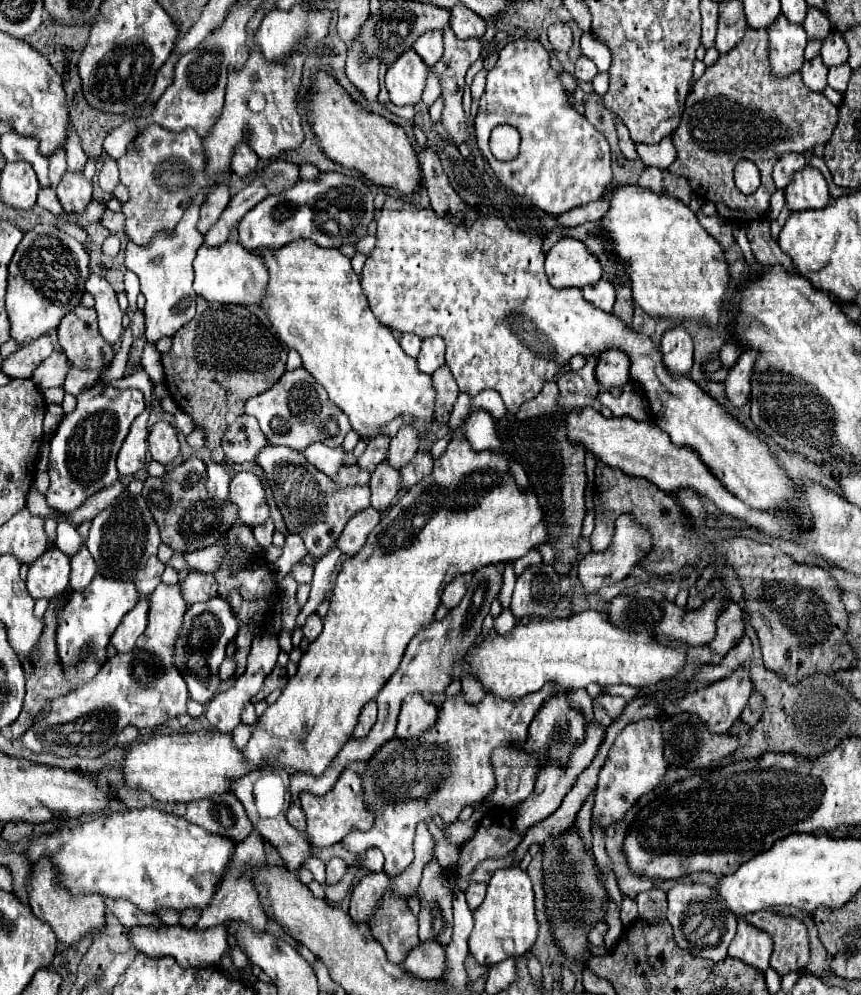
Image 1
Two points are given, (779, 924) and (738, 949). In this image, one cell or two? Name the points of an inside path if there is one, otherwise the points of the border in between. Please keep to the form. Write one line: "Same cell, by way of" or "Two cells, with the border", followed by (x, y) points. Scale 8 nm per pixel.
Two cells, with the border (744, 918), (750, 925), (770, 934), (773, 941), (773, 953), (770, 957), (769, 967)

